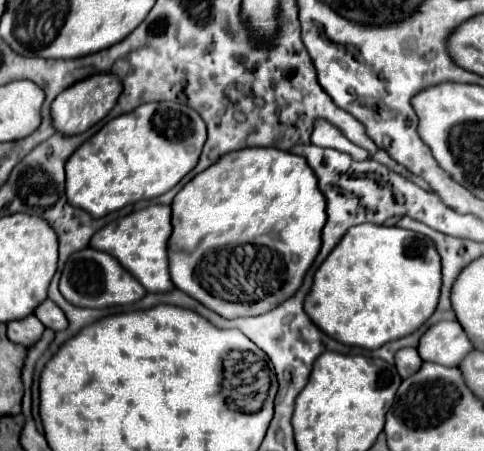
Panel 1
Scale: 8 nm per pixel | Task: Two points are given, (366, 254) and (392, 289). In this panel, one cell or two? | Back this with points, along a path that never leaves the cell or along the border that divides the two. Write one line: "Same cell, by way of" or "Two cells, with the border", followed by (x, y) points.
Same cell, by way of (376, 261)

